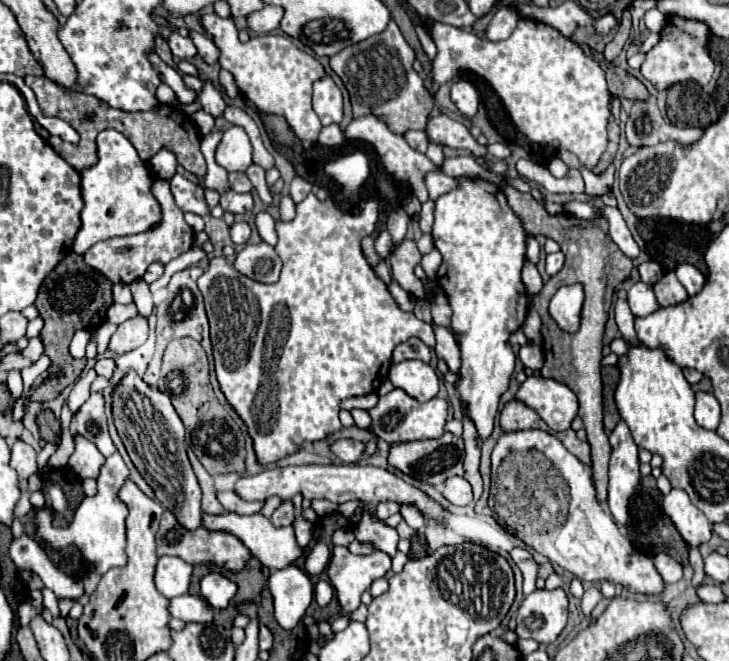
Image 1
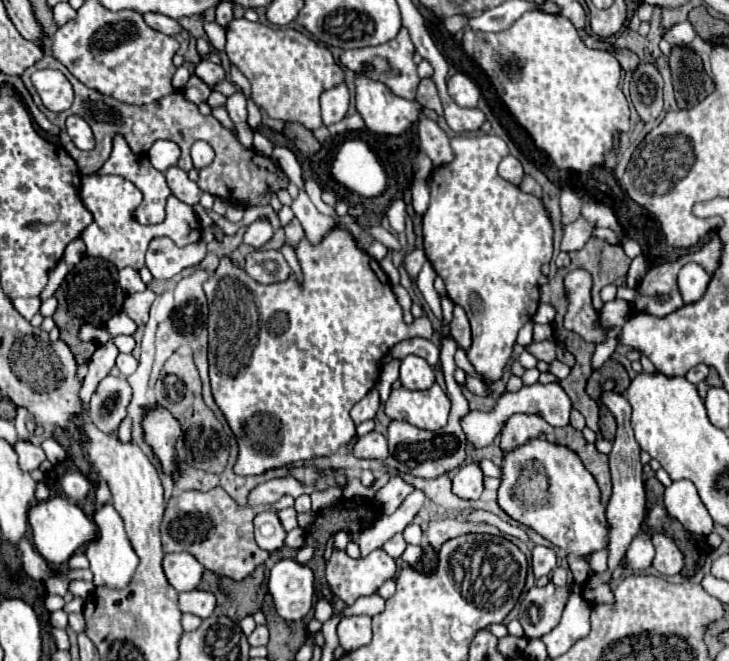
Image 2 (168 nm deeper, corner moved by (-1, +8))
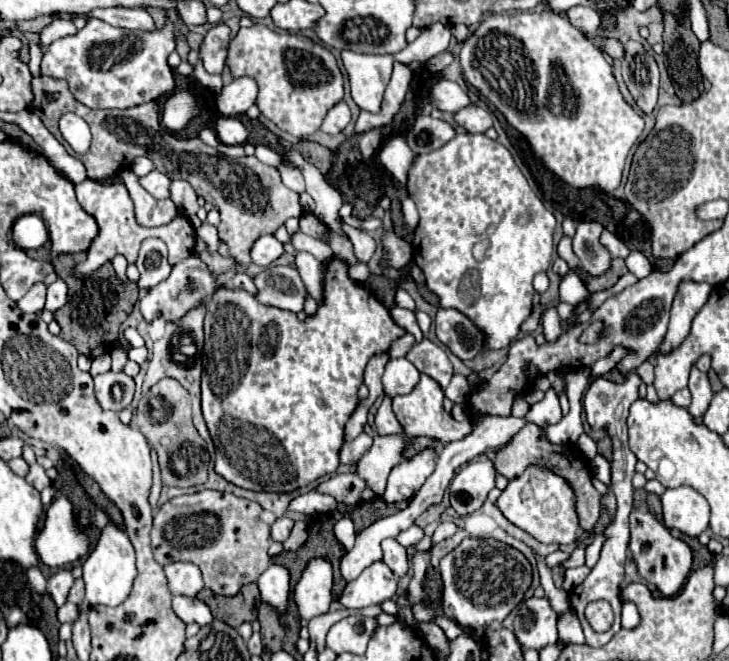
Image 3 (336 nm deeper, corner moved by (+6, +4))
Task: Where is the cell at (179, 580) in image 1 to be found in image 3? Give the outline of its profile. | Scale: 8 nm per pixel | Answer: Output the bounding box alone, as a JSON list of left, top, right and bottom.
[165,563,203,597]

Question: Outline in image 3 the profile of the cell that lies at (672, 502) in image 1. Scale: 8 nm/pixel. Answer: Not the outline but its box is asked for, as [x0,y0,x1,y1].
[661,487,709,537]

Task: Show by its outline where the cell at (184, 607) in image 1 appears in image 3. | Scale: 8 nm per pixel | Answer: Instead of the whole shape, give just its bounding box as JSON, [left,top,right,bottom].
[173,595,213,625]

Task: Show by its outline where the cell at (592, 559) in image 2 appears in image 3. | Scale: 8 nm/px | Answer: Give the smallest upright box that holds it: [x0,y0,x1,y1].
[585,535,603,569]

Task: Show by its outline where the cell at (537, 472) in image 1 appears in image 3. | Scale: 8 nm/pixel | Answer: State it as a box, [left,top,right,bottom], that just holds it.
[497,465,579,545]

